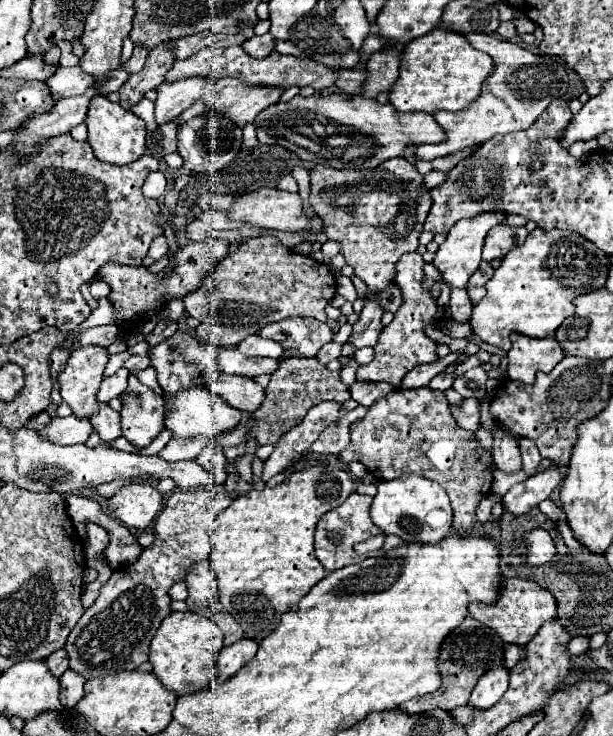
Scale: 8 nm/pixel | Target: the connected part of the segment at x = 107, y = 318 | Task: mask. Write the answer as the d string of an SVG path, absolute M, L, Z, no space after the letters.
M99 298L97 308L89 314L89 318L85 322L81 322L77 328L73 328L71 334L75 336L79 330L85 330L85 328L91 328L91 326L101 326L101 324L119 324L121 326L121 320L117 318L111 300L107 300L107 298Z

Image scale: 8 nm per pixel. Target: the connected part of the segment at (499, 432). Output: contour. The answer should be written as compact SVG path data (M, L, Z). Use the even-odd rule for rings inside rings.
M497 428L493 434L493 450L491 450L493 462L499 470L513 474L521 470L521 452L519 452L519 444L513 438L511 432Z

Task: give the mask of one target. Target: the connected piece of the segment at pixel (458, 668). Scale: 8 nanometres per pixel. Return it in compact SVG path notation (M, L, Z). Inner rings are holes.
M467 616L463 624L457 626L443 640L441 652L437 658L437 666L441 672L441 688L429 696L419 698L419 712L431 710L431 708L441 708L441 710L451 712L457 706L465 706L469 702L469 694L477 678L489 668L493 668L493 664L501 664L501 662L503 662L503 640L497 636L497 632L493 632L479 620Z

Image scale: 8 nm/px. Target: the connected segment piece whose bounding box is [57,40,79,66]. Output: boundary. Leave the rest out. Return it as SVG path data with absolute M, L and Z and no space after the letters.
M63 40L63 42L59 42L57 44L59 48L61 48L61 66L75 66L77 62L79 62L79 58L71 52L71 44L67 42L67 40Z

